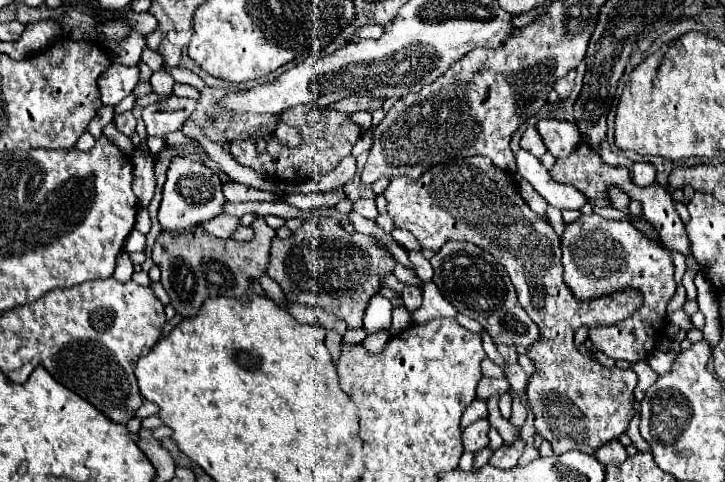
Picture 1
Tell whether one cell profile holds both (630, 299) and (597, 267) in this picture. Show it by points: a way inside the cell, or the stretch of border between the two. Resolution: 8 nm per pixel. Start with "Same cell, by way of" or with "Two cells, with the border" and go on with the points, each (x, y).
Two cells, with the border (600, 297), (616, 293), (617, 290), (639, 289), (643, 297), (642, 306), (627, 319)

